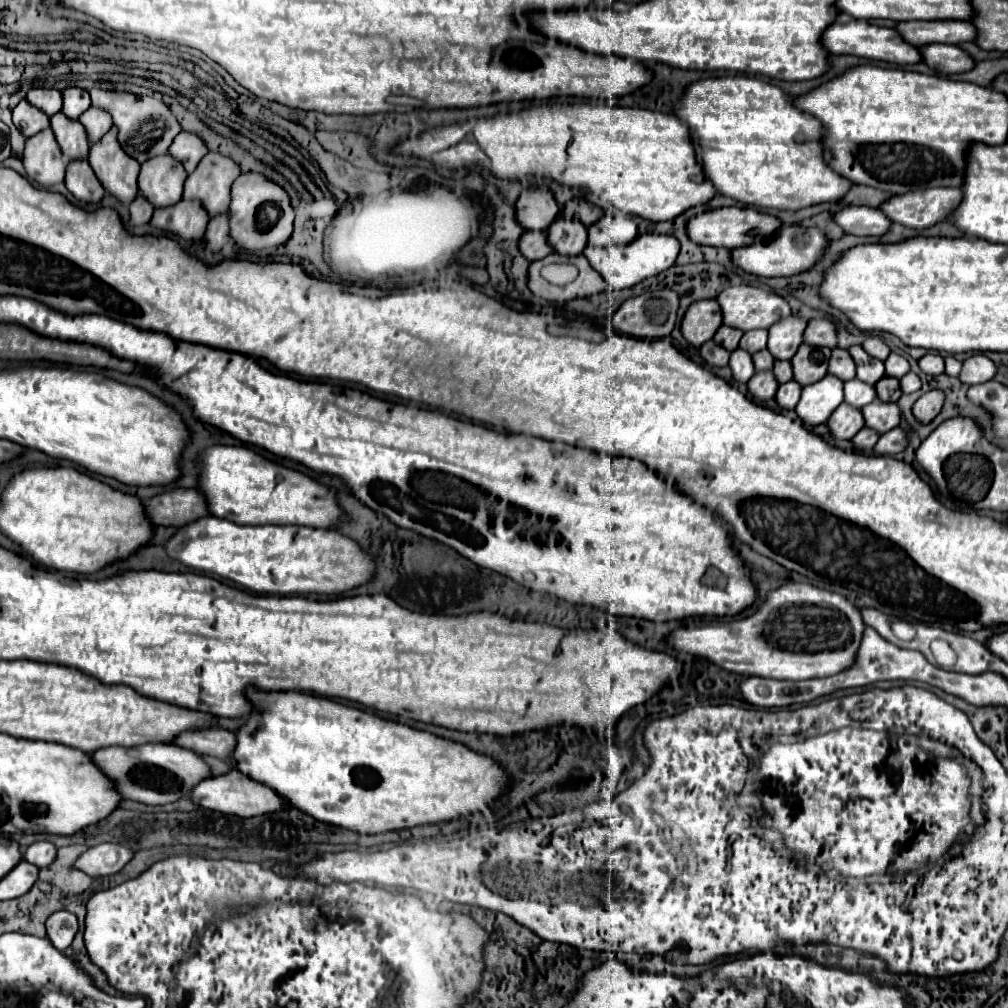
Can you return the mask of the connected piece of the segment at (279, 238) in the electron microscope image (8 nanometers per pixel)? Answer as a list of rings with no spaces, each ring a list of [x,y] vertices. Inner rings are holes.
[[[248,172],[240,174],[232,184],[232,202],[228,208],[230,218],[230,238],[244,250],[258,252],[264,248],[284,244],[292,234],[292,206],[288,194],[274,182],[260,174]]]

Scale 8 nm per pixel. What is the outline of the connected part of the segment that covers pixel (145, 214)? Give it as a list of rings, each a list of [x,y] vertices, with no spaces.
[[[136,196],[136,200],[130,204],[130,226],[142,226],[146,222],[150,222],[152,218],[152,204],[148,204],[148,200],[144,200],[142,196]]]

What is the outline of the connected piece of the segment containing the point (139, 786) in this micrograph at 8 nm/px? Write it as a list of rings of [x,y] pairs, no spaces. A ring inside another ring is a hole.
[[[148,742],[132,748],[108,746],[90,754],[94,764],[108,776],[116,788],[116,792],[126,800],[136,800],[142,804],[168,804],[180,798],[186,798],[196,780],[204,780],[210,776],[206,762],[200,754],[174,746],[174,744],[158,744]]]

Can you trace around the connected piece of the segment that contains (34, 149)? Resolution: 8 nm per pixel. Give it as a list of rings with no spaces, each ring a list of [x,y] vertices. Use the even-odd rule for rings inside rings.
[[[52,130],[40,132],[26,140],[26,150],[22,156],[26,174],[36,180],[40,186],[54,186],[64,182],[64,172],[68,158],[60,152]]]

